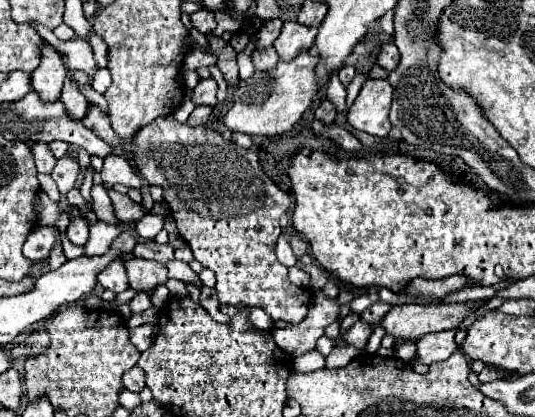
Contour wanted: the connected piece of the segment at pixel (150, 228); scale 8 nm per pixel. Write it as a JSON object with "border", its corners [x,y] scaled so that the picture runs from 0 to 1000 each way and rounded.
{"border":[[[275,513],[267,518],[256,537],[252,537],[252,552],[264,571],[275,571],[275,576],[286,576],[301,552],[305,552],[305,523],[301,518],[286,518],[286,513]]]}

